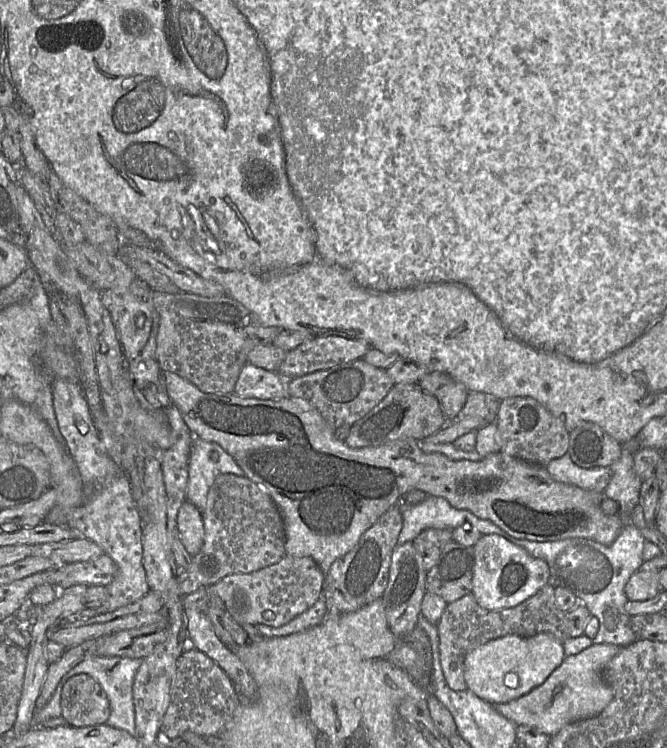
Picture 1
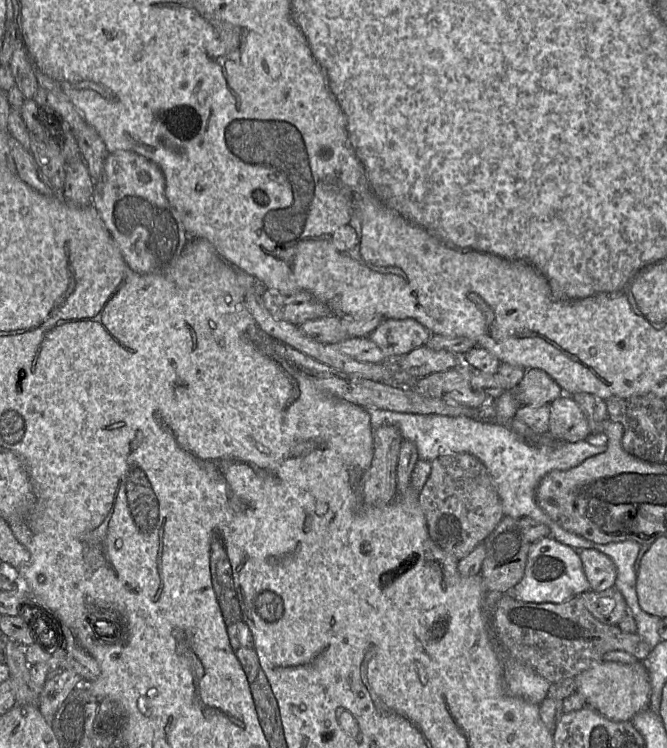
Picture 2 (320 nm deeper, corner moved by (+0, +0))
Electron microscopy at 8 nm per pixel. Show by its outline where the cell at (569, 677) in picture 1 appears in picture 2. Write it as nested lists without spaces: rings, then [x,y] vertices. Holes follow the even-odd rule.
[[[602,661],[579,674],[575,680],[576,692],[584,696],[586,706],[597,710],[609,720],[631,721],[638,712],[649,707],[651,684],[643,661],[630,664]]]

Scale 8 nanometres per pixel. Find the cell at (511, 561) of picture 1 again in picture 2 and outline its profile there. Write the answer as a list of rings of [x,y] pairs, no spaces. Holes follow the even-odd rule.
[[[546,537],[531,543],[522,579],[504,594],[522,602],[559,604],[589,591],[590,584],[584,574],[578,551]]]

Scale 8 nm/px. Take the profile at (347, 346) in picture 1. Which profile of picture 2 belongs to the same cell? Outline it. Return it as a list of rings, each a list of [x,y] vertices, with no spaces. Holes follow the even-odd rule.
[[[413,318],[385,319],[368,338],[389,356],[403,356],[425,346],[433,334]]]

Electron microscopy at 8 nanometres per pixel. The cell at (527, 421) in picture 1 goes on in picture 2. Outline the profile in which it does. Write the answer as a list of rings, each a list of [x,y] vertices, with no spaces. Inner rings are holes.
[[[563,395],[549,404],[548,434],[556,440],[575,443],[590,434],[585,414],[569,395]]]

